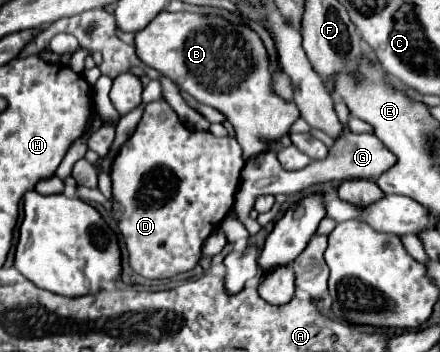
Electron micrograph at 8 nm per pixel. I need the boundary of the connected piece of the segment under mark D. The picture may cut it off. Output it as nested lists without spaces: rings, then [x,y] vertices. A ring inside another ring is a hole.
[[[165,100],[149,102],[135,134],[125,142],[111,168],[113,208],[117,210],[117,222],[121,220],[119,228],[129,252],[131,268],[149,280],[171,278],[191,270],[199,262],[203,240],[233,208],[243,166],[241,146],[235,138],[217,138],[211,132],[193,132],[181,124],[179,116],[171,110],[171,106],[167,106]]]

